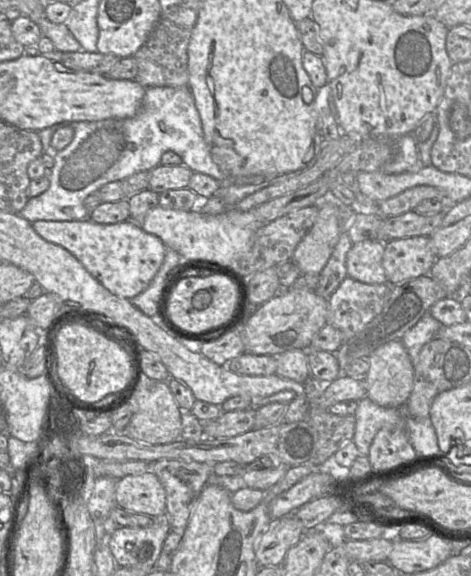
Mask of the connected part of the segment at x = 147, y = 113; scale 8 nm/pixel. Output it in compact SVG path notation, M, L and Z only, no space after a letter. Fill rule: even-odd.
M188 86L146 88L141 108L132 118L59 123L37 133L43 153L54 154L54 165L46 174L50 181L49 188L41 195L29 198L19 213L30 223L88 218L89 212L84 201L90 194L108 183L124 180L138 172L150 172L161 165L161 157L167 151L178 154L183 165L194 173L209 175L221 185L230 183L229 179L233 178L223 172L211 157L200 115ZM65 126L73 128L74 138L67 147L55 152L51 147L51 139L57 130Z

